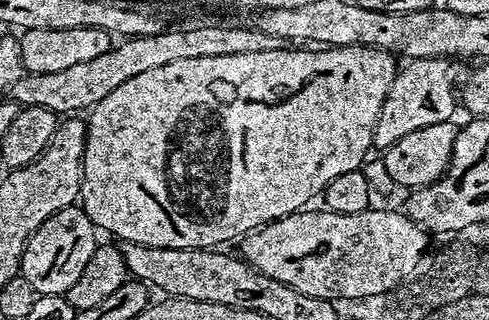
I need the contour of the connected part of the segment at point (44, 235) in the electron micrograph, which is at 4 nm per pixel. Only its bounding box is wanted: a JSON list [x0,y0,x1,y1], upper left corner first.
[20,204,99,296]

